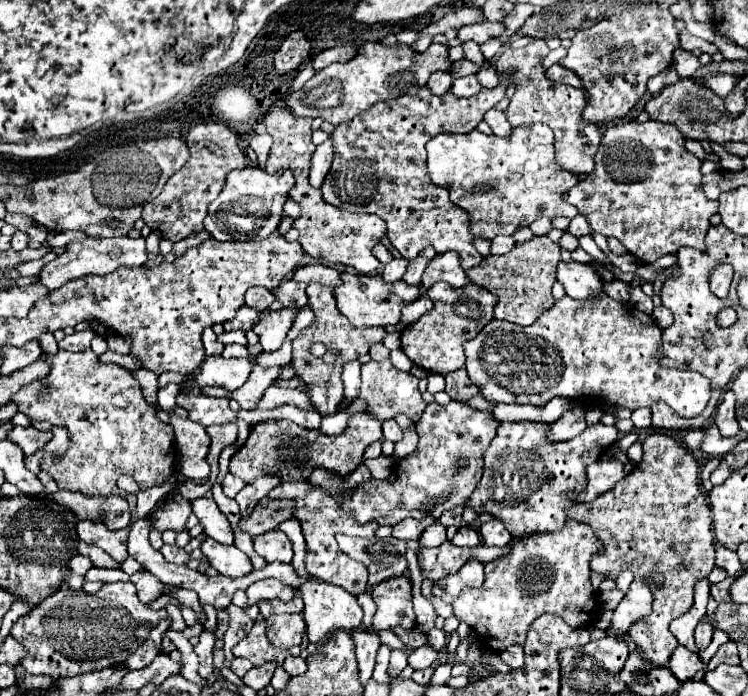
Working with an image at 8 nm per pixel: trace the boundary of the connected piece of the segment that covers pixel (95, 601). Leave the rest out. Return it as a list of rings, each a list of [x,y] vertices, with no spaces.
[[[130,581],[104,583],[96,593],[74,591],[68,583],[62,583],[50,599],[44,599],[28,615],[20,617],[12,625],[10,635],[28,651],[26,659],[20,663],[28,673],[60,679],[124,663],[132,653],[132,639],[140,643],[148,637],[148,631],[166,617],[168,613],[164,609],[154,611],[142,603]]]

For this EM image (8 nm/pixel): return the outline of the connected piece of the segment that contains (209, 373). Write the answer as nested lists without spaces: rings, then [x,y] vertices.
[[[206,357],[202,361],[202,373],[194,379],[188,379],[192,385],[206,387],[206,385],[220,385],[226,391],[234,391],[246,383],[246,379],[252,373],[250,359],[224,359],[218,357]]]

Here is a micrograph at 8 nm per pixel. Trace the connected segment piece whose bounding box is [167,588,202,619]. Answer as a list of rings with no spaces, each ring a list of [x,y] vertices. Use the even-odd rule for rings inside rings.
[[[173,588],[167,595],[175,597],[181,604],[191,608],[195,612],[197,619],[200,618],[199,613],[202,607],[198,595],[194,591],[184,588]]]

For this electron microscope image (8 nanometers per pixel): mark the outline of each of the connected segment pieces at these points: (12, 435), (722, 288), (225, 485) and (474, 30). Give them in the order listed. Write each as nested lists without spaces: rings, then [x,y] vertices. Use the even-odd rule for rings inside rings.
[[[14,425],[14,427],[8,431],[6,439],[18,443],[18,447],[22,447],[22,453],[24,453],[24,455],[32,455],[32,453],[38,451],[46,441],[52,439],[52,433],[40,433],[40,431],[34,429],[34,427],[18,427],[18,425]]]
[[[718,265],[716,267],[716,295],[726,297],[732,281],[732,267],[730,265]]]
[[[230,473],[222,479],[222,489],[224,489],[224,495],[226,495],[226,497],[236,497],[238,491],[240,491],[244,485],[246,485],[246,483],[244,483],[240,477],[234,477],[234,475],[230,475]]]
[[[482,21],[482,23],[476,23],[476,25],[466,25],[460,29],[458,33],[458,39],[460,41],[468,41],[468,39],[474,39],[476,43],[484,43],[492,37],[500,37],[504,33],[506,25],[502,21],[498,23],[492,23],[492,21]]]

